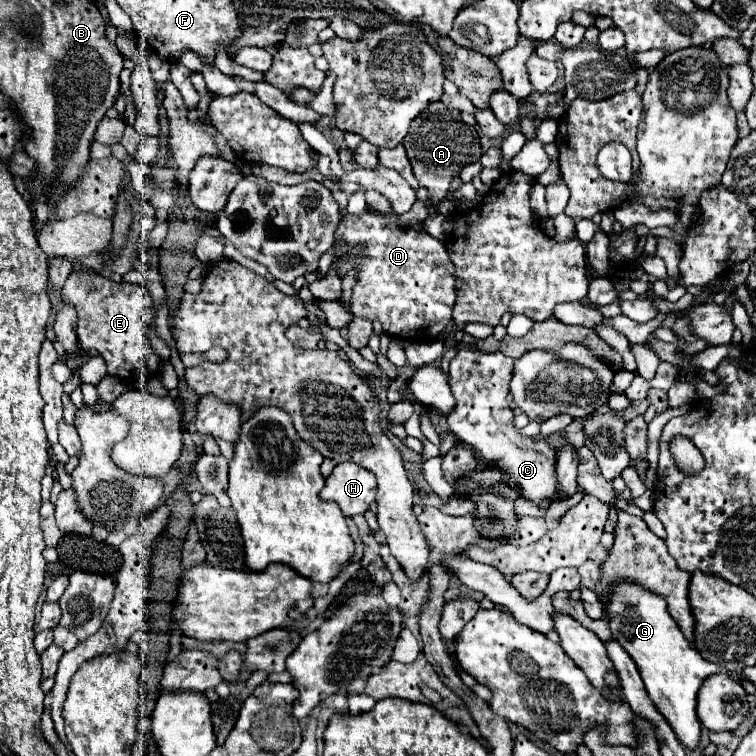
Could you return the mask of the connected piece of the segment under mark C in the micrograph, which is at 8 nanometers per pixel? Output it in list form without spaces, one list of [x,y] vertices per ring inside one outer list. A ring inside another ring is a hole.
[[[461,348],[457,356],[451,360],[449,378],[451,392],[457,400],[451,414],[447,414],[447,428],[453,436],[457,436],[463,444],[467,444],[489,468],[499,470],[509,488],[519,492],[519,498],[529,500],[539,506],[543,502],[561,500],[561,492],[557,488],[557,448],[547,442],[547,438],[533,440],[521,434],[515,428],[515,414],[509,408],[509,382],[513,378],[513,358],[507,358],[501,352],[487,354],[481,350]]]

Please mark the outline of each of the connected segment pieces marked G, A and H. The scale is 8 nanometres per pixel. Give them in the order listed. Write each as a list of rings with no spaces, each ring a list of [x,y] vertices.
[[[619,582],[613,588],[613,596],[607,600],[605,616],[609,620],[609,628],[613,638],[629,652],[635,660],[639,674],[645,682],[647,694],[653,700],[655,708],[663,714],[663,718],[671,724],[679,742],[685,748],[695,750],[701,740],[701,720],[697,716],[697,694],[703,682],[711,674],[719,674],[725,668],[719,664],[707,662],[683,636],[677,622],[669,616],[667,604],[661,596],[651,594],[649,590]]]
[[[431,102],[411,124],[409,134],[403,140],[407,156],[413,164],[413,174],[421,186],[427,186],[433,206],[449,192],[453,178],[461,174],[463,166],[477,162],[483,156],[479,134],[475,126],[461,120],[459,110],[445,108],[443,102]]]
[[[341,462],[333,468],[321,490],[323,500],[337,502],[345,516],[363,514],[377,496],[375,474],[355,462]]]

